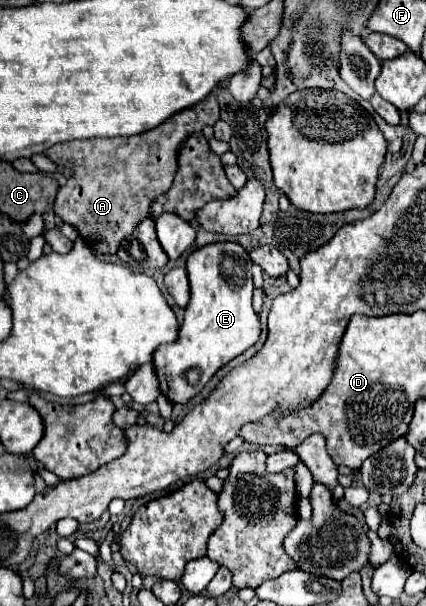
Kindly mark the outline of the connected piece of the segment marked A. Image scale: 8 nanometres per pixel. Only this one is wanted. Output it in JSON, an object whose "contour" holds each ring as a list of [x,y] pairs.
{"contour":[[[213,91],[203,101],[187,107],[151,131],[135,137],[83,139],[53,145],[45,151],[61,167],[71,167],[75,175],[59,189],[55,213],[63,223],[73,225],[81,237],[91,241],[97,255],[117,255],[121,241],[131,235],[139,221],[151,217],[151,201],[165,193],[177,171],[179,145],[193,133],[219,121],[219,101]]]}

